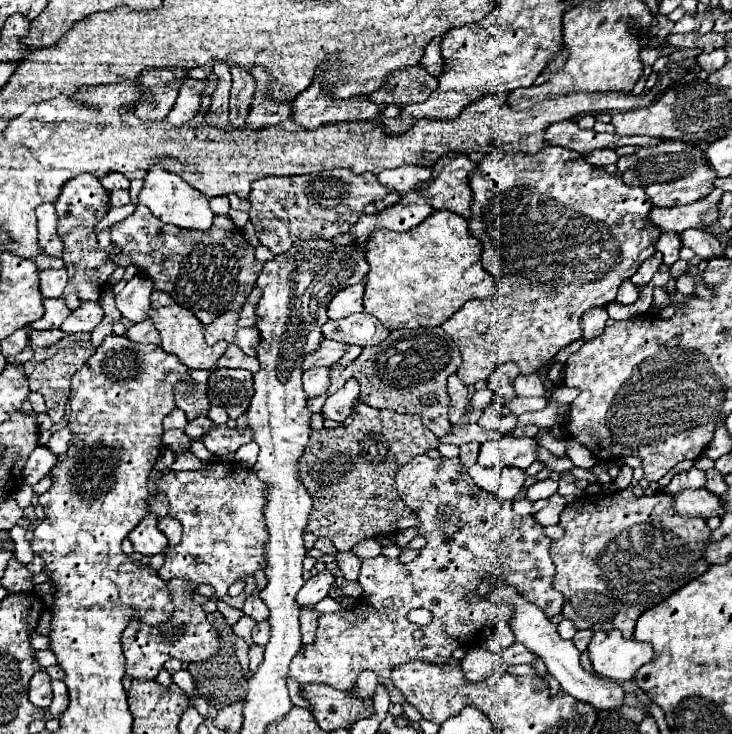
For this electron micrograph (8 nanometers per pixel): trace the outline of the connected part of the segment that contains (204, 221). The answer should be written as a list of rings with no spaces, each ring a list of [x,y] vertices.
[[[152,166],[144,178],[144,186],[140,190],[138,204],[148,206],[148,210],[164,224],[172,224],[186,230],[208,230],[212,226],[212,210],[208,206],[208,198],[186,184],[178,174],[164,170],[162,166]]]

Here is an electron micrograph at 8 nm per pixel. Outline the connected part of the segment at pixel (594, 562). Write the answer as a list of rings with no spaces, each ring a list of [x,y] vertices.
[[[628,486],[626,490],[612,494],[612,498],[584,496],[564,508],[560,526],[566,530],[566,536],[554,542],[550,548],[550,556],[558,570],[554,578],[554,588],[564,596],[564,618],[572,620],[580,630],[620,630],[624,638],[632,638],[640,614],[654,608],[670,594],[708,570],[704,550],[712,532],[706,526],[704,518],[678,516],[678,512],[672,508],[670,494],[634,496],[632,486]]]

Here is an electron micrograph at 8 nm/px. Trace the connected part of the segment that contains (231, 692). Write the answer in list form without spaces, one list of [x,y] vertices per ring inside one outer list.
[[[220,612],[208,614],[208,622],[216,628],[216,632],[220,636],[220,650],[210,660],[192,662],[188,666],[188,672],[192,674],[200,696],[206,698],[210,704],[232,704],[236,700],[244,700],[246,682],[242,680],[242,668],[240,668],[240,664],[236,660],[236,654],[234,654],[234,638],[232,638],[234,632],[232,632],[232,626],[226,624],[226,620],[224,620],[224,616]]]

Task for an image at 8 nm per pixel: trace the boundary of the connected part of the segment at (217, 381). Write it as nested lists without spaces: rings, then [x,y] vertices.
[[[212,370],[208,378],[208,400],[214,406],[226,410],[226,414],[236,420],[248,410],[248,400],[252,398],[252,374],[244,370]]]

